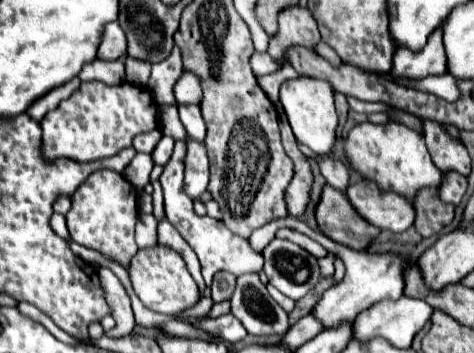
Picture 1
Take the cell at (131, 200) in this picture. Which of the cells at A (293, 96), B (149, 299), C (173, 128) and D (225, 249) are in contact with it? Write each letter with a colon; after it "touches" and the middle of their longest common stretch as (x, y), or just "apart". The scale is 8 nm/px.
A: apart
B: touches (131, 258)
C: apart
D: apart

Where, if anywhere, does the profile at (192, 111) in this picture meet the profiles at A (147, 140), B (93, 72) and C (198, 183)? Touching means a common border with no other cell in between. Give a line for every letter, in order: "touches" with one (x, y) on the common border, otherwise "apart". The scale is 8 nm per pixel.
A: apart
B: apart
C: touches (195, 138)

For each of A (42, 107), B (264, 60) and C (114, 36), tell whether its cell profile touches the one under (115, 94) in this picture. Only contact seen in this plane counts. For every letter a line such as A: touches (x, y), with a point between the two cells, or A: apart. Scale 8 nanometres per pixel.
A: touches (61, 101)
B: apart
C: apart

